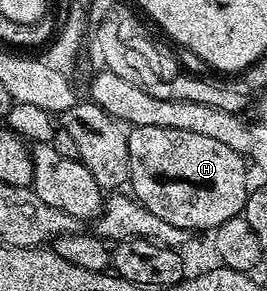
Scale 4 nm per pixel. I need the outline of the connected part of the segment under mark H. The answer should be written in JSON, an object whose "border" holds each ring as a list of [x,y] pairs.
{"border":[[[139,127],[128,133],[129,140],[129,190],[136,202],[143,205],[153,216],[161,216],[168,224],[174,224],[188,232],[207,230],[214,232],[225,220],[233,220],[243,213],[243,205],[247,202],[249,185],[247,186],[248,163],[244,157],[229,148],[228,145],[212,137],[201,136],[200,133],[181,131],[176,128]]]}

